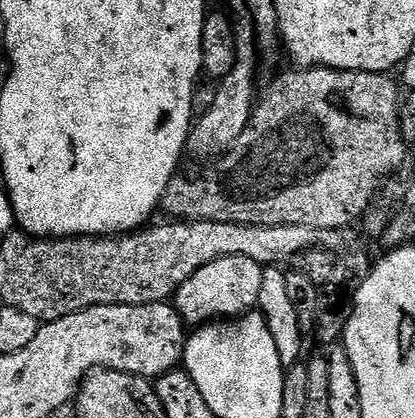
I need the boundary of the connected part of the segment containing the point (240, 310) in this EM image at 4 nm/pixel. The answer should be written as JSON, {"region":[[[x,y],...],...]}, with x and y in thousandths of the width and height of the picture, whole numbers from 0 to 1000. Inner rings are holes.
{"region":[[[537,615],[528,624],[508,624],[508,634],[489,634],[489,644],[441,672],[422,708],[427,744],[455,778],[492,778],[593,751],[617,737],[636,651],[639,639],[605,624],[605,615]]]}

